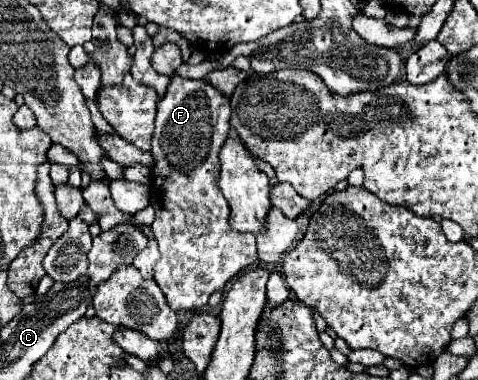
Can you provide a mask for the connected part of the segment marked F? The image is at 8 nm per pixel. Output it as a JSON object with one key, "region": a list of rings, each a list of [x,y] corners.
{"region":[[[175,75],[167,87],[165,97],[159,101],[155,131],[151,139],[151,155],[155,159],[151,185],[151,205],[155,209],[155,221],[151,229],[159,243],[161,259],[157,261],[157,267],[153,267],[153,277],[165,293],[165,299],[173,311],[201,309],[203,305],[207,305],[209,297],[217,289],[223,289],[227,281],[231,281],[239,271],[247,269],[257,261],[255,235],[245,235],[229,227],[229,203],[217,187],[219,151],[231,127],[229,117],[229,97],[225,97],[221,91],[215,91],[215,87],[205,79],[193,81]]]}

